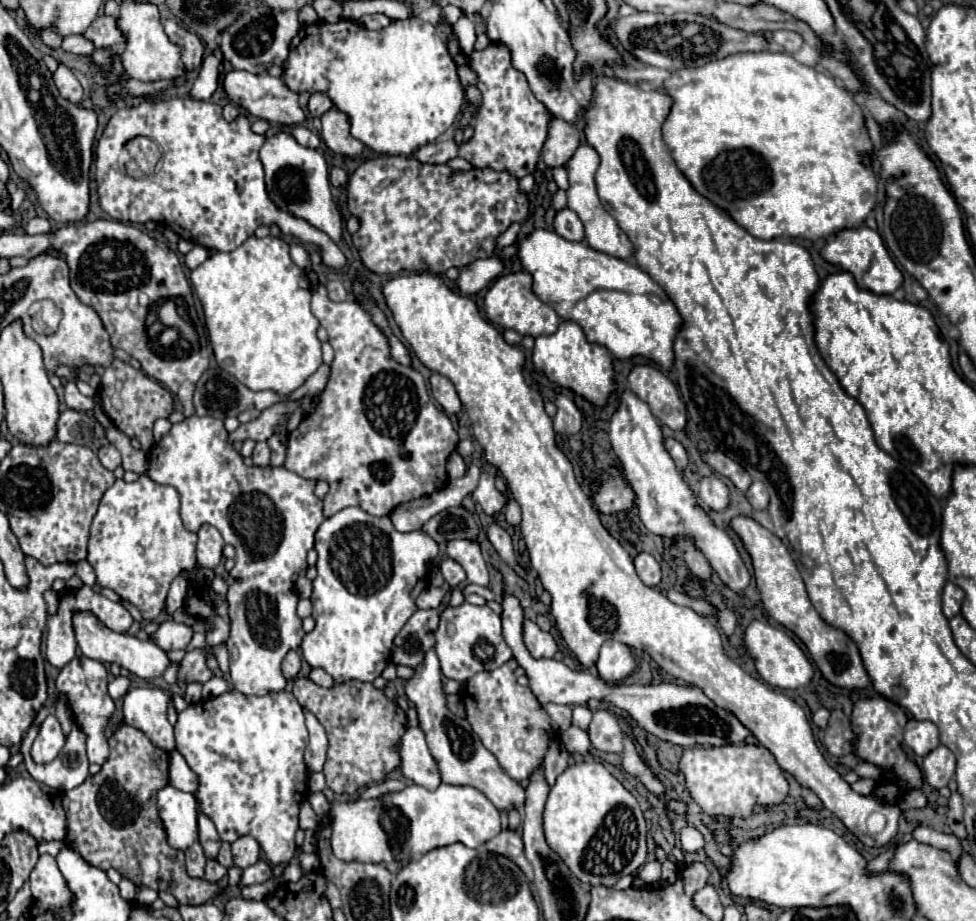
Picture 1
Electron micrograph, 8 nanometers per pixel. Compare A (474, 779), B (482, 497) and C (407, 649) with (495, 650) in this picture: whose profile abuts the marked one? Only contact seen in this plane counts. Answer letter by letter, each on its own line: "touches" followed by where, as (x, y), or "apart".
A: touches (439, 662)
B: apart
C: touches (436, 628)

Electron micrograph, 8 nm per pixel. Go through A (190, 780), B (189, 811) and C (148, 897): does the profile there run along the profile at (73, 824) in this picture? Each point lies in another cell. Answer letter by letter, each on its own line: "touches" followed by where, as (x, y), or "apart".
A: touches (168, 767)
B: touches (162, 820)
C: touches (149, 888)

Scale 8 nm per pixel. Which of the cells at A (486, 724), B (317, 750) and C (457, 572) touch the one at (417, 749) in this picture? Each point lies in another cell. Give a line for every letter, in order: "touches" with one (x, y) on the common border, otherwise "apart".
A: apart
B: apart
C: apart

